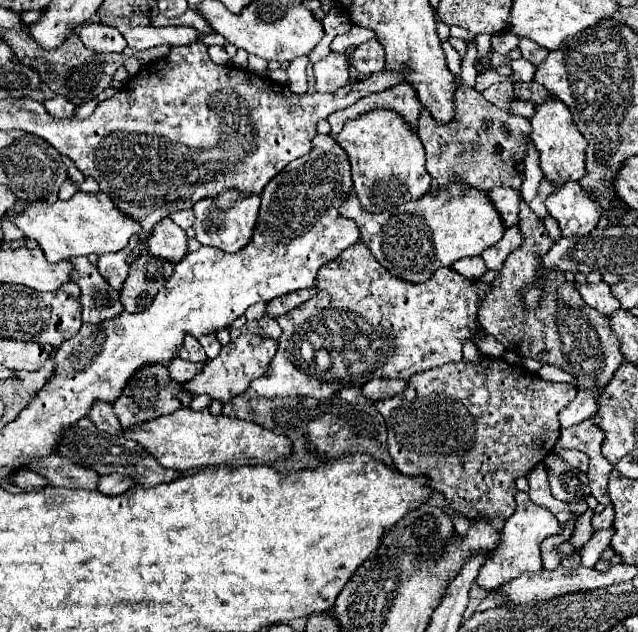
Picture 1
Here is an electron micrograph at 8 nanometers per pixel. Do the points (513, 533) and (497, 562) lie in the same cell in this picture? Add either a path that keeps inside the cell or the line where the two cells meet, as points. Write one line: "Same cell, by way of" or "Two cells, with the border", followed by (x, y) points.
Same cell, by way of (509, 549)

